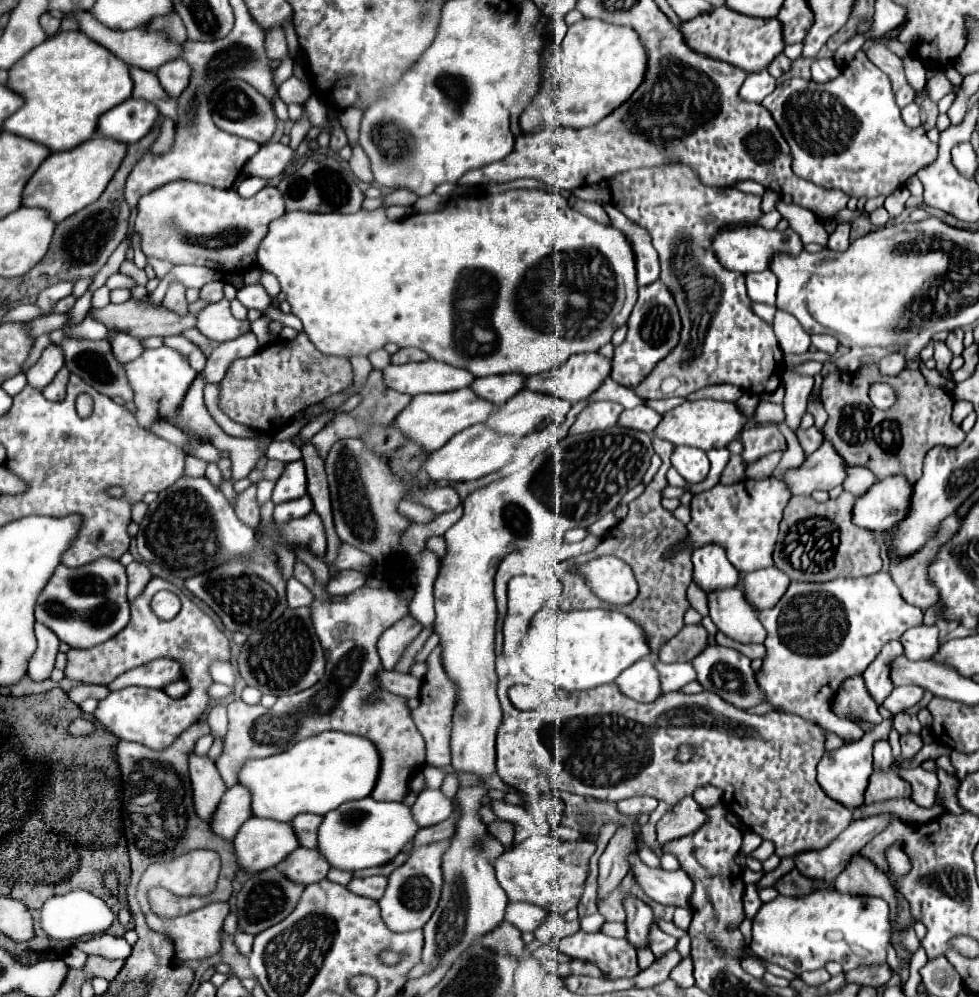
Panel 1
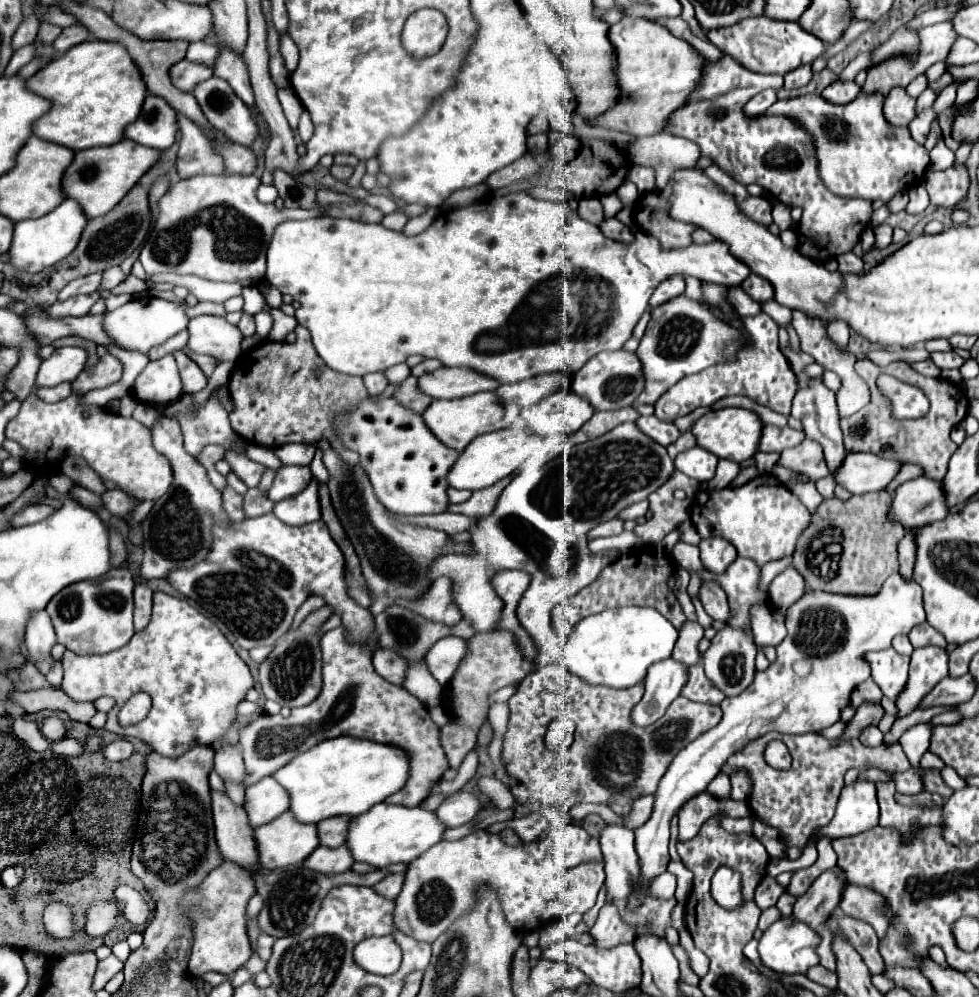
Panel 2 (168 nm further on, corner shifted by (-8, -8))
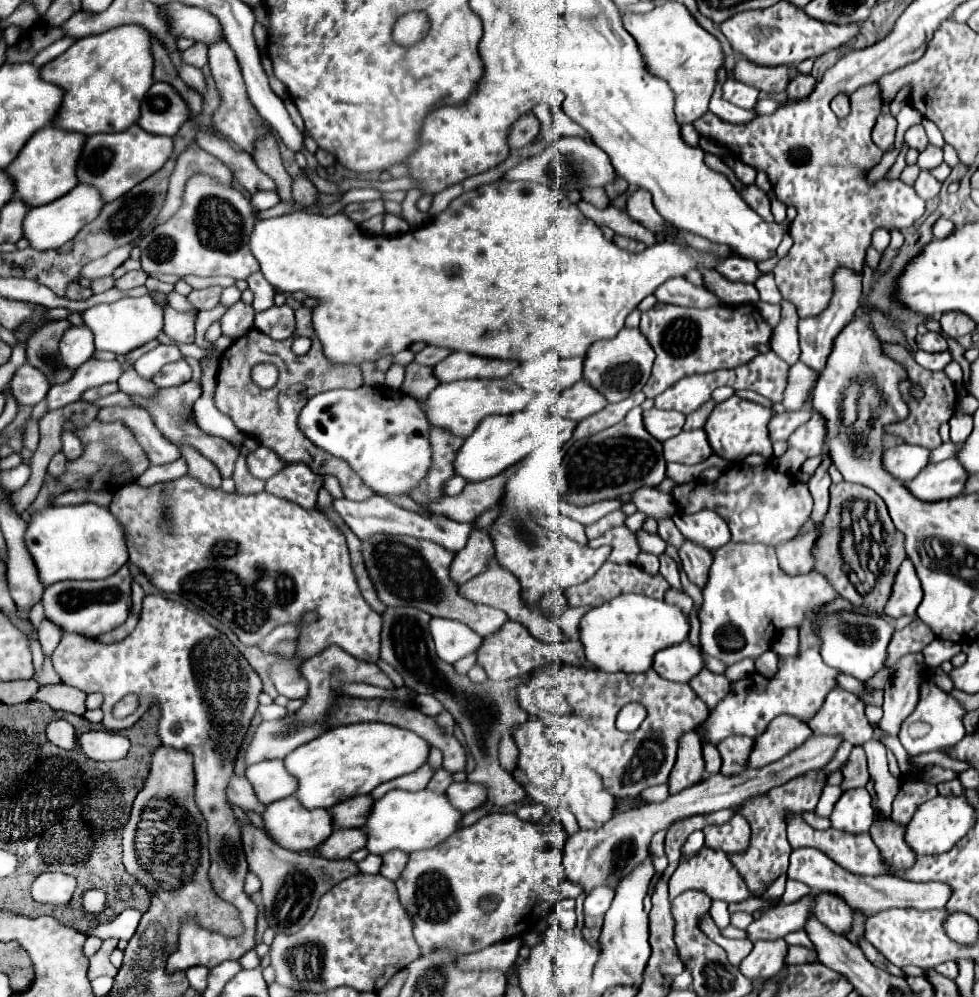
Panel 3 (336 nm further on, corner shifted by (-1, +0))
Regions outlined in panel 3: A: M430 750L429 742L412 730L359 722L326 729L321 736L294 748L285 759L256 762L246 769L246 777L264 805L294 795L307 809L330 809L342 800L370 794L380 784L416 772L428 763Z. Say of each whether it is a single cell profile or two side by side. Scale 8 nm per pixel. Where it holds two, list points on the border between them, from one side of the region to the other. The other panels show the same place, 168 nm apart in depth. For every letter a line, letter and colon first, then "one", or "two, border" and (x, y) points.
A: two, border (283, 759), (284, 767), (297, 781), (294, 795)

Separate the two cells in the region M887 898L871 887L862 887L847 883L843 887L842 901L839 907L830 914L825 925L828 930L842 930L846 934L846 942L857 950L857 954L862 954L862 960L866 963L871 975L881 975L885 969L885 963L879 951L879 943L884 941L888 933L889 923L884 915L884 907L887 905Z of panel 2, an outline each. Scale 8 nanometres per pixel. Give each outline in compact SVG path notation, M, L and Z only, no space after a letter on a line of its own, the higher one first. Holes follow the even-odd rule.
M847 883L843 887L842 901L839 909L853 918L868 922L876 931L879 941L884 941L888 933L889 923L884 915L887 898L871 887L862 887Z
M837 907L825 925L828 930L842 930L842 934L846 934L846 942L857 950L858 955L862 954L862 960L871 975L881 975L885 963L879 951L880 941L876 931L868 922L850 917Z

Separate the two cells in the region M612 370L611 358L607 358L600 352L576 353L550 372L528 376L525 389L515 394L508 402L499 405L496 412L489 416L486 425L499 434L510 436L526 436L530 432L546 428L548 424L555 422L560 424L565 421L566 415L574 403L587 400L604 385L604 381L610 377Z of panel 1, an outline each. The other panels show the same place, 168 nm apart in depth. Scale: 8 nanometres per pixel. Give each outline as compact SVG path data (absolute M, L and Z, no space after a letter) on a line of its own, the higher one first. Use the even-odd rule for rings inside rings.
M600 352L576 353L550 372L528 376L525 383L525 389L532 392L543 392L552 394L562 400L578 403L587 400L590 395L594 395L604 385L604 381L610 377L612 370L611 358L607 358Z
M523 389L508 402L499 405L486 425L499 434L526 436L552 422L560 424L565 421L572 405L572 402L552 394Z

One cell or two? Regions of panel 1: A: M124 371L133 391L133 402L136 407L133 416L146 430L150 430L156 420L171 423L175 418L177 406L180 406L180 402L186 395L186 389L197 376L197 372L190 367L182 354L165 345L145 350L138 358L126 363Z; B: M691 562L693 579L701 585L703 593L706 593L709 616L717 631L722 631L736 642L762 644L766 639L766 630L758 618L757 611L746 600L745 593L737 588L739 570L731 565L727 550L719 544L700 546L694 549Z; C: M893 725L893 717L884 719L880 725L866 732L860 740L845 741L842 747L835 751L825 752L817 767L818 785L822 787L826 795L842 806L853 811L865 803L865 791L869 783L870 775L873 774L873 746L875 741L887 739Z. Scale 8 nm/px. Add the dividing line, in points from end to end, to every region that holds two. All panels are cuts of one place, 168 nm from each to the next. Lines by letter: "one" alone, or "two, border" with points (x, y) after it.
A: one
B: two, border (736, 586), (715, 588), (706, 593)
C: one

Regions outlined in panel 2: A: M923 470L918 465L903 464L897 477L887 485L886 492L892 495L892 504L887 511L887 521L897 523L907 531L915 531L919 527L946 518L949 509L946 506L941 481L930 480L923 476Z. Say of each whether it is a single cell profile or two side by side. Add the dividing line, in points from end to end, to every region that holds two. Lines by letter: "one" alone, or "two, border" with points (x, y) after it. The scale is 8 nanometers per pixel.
A: two, border (921, 473), (915, 478), (907, 479), (900, 483), (893, 490), (892, 495)

